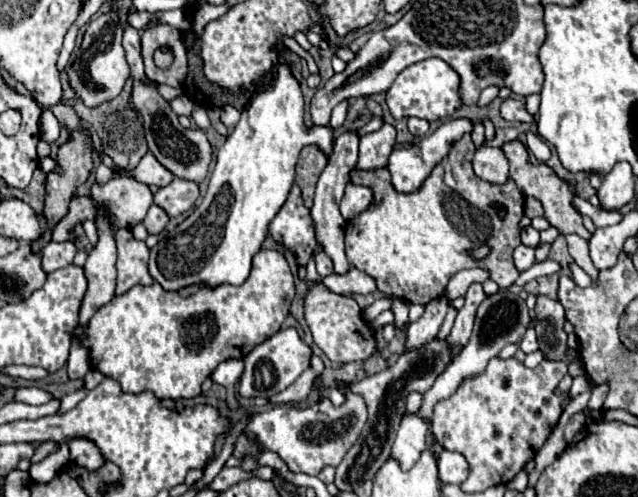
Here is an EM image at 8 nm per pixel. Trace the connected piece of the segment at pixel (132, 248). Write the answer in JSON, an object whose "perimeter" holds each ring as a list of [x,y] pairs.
{"perimeter":[[[118,229],[114,237],[118,254],[115,295],[122,295],[134,285],[152,285],[154,279],[148,273],[146,243],[134,239],[130,229]]]}

